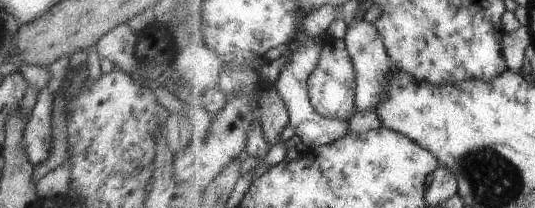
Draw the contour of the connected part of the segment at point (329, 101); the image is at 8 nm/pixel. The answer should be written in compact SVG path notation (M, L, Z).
M329 38L323 41L318 68L311 74L309 82L310 100L321 115L331 119L350 120L357 113L356 67L349 50L343 43L337 43Z

